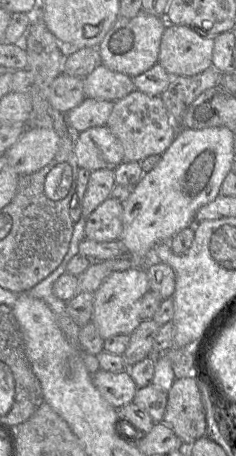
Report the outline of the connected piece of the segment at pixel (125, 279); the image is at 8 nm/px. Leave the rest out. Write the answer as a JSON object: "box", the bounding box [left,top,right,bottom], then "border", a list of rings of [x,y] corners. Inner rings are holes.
{"box":[91,267,150,340],"border":[[[135,267],[123,271],[111,272],[94,292],[94,305],[91,322],[106,340],[111,336],[130,335],[142,321],[140,318],[140,300],[150,290],[145,268]]]}

